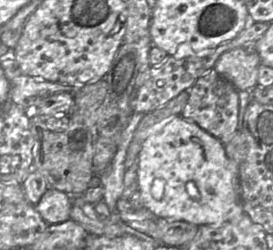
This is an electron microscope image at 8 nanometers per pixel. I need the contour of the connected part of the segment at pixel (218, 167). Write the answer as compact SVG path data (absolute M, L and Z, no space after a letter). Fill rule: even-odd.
M181 115L167 117L148 128L138 156L137 182L144 207L156 217L201 226L222 225L244 213L239 195L238 166L226 155L225 145Z

